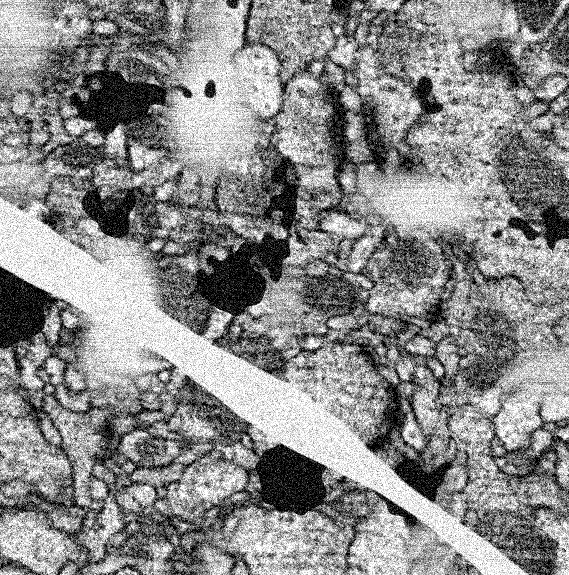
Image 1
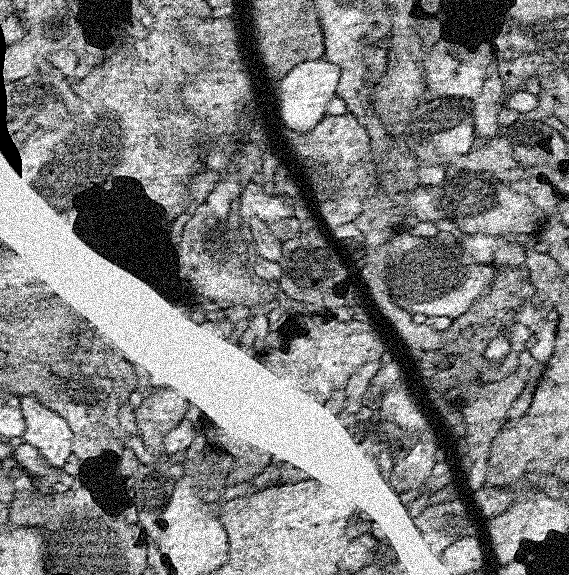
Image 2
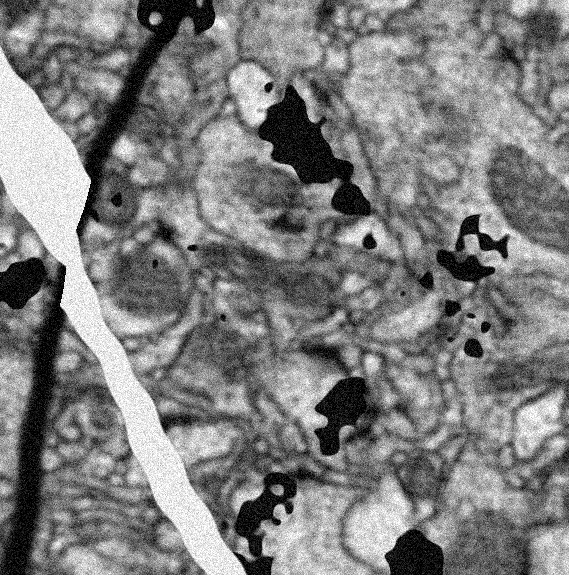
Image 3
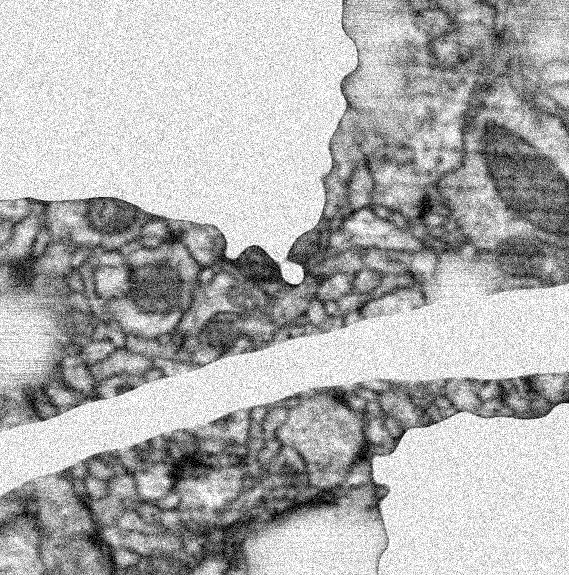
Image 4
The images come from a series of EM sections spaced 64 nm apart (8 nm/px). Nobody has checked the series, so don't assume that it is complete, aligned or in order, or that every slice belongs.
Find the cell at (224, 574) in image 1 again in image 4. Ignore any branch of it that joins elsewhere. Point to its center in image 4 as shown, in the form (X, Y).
(213, 567)

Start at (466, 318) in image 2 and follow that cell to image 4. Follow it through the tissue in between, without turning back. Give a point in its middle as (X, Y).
(49, 273)

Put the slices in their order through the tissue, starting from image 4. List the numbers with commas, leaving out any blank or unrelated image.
4, 3, 2, 1

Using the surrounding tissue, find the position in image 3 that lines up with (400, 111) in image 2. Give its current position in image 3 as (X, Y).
(171, 115)

